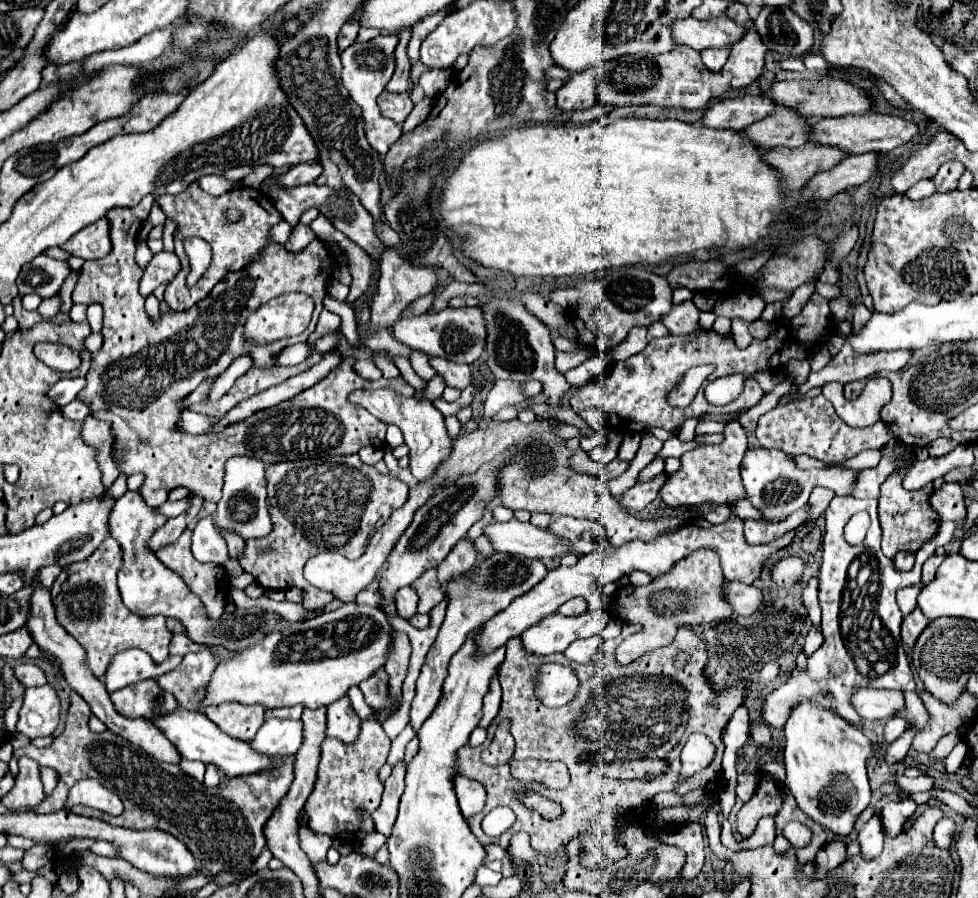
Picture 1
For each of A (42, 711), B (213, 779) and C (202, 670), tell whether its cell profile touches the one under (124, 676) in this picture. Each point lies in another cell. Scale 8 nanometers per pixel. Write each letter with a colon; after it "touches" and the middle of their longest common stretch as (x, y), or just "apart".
A: apart
B: apart
C: touches (170, 670)

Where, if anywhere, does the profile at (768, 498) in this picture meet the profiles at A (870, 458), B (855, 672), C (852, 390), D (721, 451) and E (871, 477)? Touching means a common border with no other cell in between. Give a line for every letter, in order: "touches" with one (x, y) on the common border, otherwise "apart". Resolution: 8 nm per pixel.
A: touches (850, 468)
B: touches (843, 496)
C: apart
D: touches (740, 475)
E: touches (855, 482)

